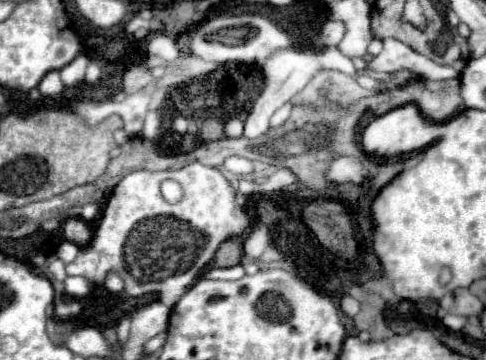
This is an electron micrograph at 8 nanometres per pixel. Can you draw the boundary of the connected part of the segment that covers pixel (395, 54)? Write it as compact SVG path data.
M387 38L381 54L367 62L367 70L371 72L389 72L401 68L409 68L417 72L421 78L431 78L431 80L447 80L459 76L459 72L455 72L451 66L441 66L437 62L431 62L427 56L415 52L411 46L393 38Z

